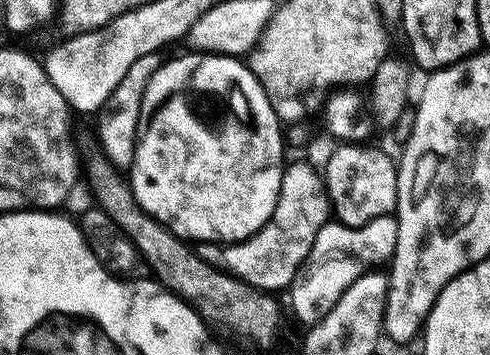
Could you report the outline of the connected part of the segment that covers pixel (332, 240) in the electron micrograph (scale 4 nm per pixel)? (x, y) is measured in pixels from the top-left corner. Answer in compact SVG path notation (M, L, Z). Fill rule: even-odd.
M384 215L361 227L347 227L340 221L326 223L313 242L303 274L292 284L293 309L305 325L318 323L339 297L360 275L368 275L380 263L390 262L397 241L396 218Z

